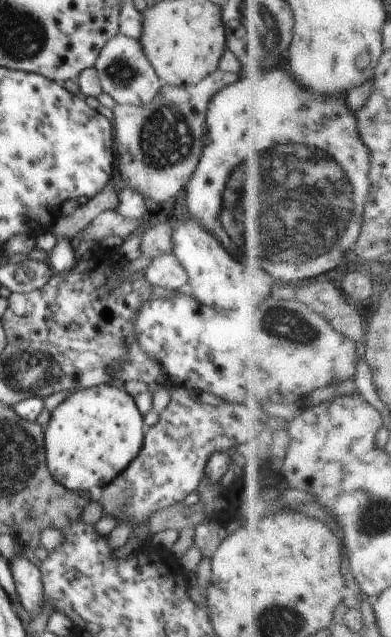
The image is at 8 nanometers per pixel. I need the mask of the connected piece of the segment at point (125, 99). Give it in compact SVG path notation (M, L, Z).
M122 33L114 35L102 47L93 68L98 73L103 93L110 95L118 106L148 105L163 87L163 83L156 76L139 41L132 39L132 37L126 37Z

